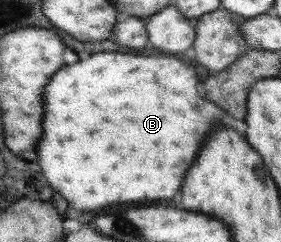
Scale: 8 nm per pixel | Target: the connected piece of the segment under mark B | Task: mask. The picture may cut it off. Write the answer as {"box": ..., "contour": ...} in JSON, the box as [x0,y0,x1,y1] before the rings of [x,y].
{"box":[36,52,224,212],"contour":[[[96,52],[90,58],[70,64],[70,66],[62,66],[58,68],[46,82],[44,86],[44,112],[42,112],[42,136],[36,142],[36,160],[40,166],[40,174],[46,178],[46,182],[50,184],[50,188],[64,196],[64,200],[68,202],[70,208],[86,212],[86,210],[98,210],[102,206],[108,204],[122,204],[122,202],[140,202],[140,200],[160,200],[160,198],[170,198],[178,192],[180,188],[180,180],[184,178],[184,172],[188,168],[188,164],[192,162],[192,158],[196,156],[198,148],[200,148],[200,140],[204,140],[204,136],[214,128],[214,124],[220,122],[220,116],[224,116],[224,112],[220,108],[216,108],[212,102],[206,102],[198,96],[196,90],[196,76],[194,70],[186,64],[182,64],[176,58],[158,58],[158,56],[130,56],[130,54],[116,54],[116,52]]]}

